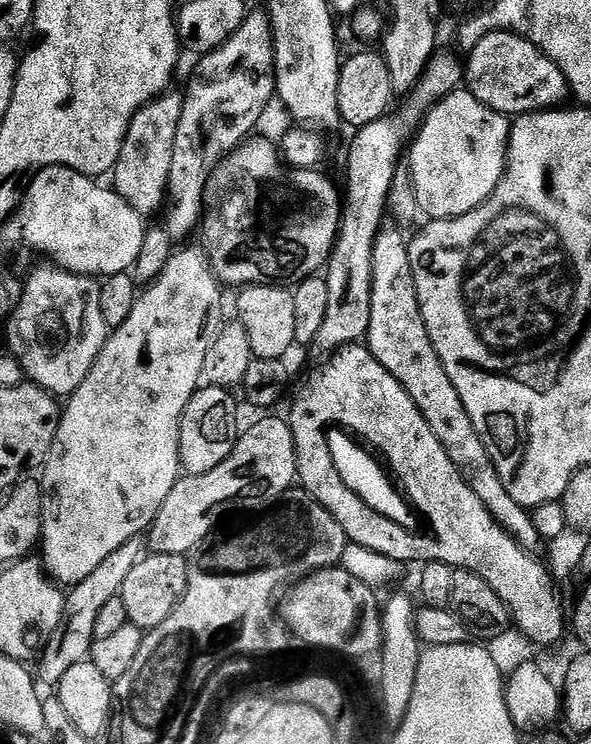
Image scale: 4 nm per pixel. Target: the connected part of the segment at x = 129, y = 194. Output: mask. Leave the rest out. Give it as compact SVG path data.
M165 91L155 99L149 100L135 112L128 122L126 138L118 154L118 162L110 173L114 191L141 214L149 214L148 212L154 211L166 200L170 162L173 161L174 138L184 102L180 92L172 91Z

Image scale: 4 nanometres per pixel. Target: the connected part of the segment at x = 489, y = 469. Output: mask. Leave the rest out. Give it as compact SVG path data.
M389 223L377 231L372 241L372 293L366 347L372 357L398 381L402 390L414 398L414 406L418 406L430 430L434 430L434 438L442 442L446 454L450 454L450 462L454 462L470 490L482 498L482 506L486 506L492 517L521 544L532 546L532 543L537 543L538 537L529 509L506 494L506 486L502 486L502 478L498 478L498 470L490 454L486 446L482 446L482 438L478 438L478 430L474 430L474 422L470 422L470 414L466 414L462 398L458 398L458 390L454 390L454 384L450 382L430 342L426 322L420 313L414 274L410 270L409 241L406 236L404 240L395 223Z

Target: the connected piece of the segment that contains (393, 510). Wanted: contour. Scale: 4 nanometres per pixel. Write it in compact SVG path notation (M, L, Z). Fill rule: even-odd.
M326 422L326 430L318 430L328 448L330 466L340 480L340 488L348 490L366 510L388 520L398 532L408 532L412 540L428 540L428 514L416 504L408 492L402 476L390 464L388 452L364 436L356 428L348 428L348 422Z

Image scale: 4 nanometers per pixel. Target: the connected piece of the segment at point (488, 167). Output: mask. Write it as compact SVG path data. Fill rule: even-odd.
M457 90L451 92L449 96L443 96L436 104L425 112L423 120L420 121L414 135L410 140L410 147L406 152L406 164L408 160L408 172L410 183L413 186L413 192L417 198L417 206L421 213L428 215L432 220L453 220L462 214L466 214L471 208L477 208L483 200L487 200L488 195L494 190L494 186L498 186L498 182L504 173L504 161L506 159L506 117L503 112L495 112L490 106L486 106L478 98L474 98L474 94L467 90Z

